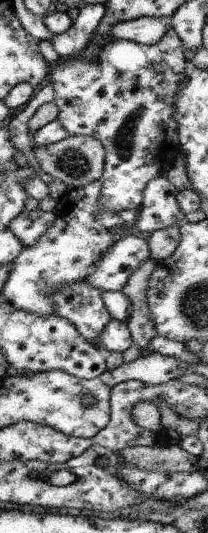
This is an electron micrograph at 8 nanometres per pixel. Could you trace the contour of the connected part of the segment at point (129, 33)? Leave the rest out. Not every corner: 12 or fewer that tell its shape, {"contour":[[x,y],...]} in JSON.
{"contour":[[140,17],[118,22],[110,39],[150,46],[172,29],[170,18]]}

